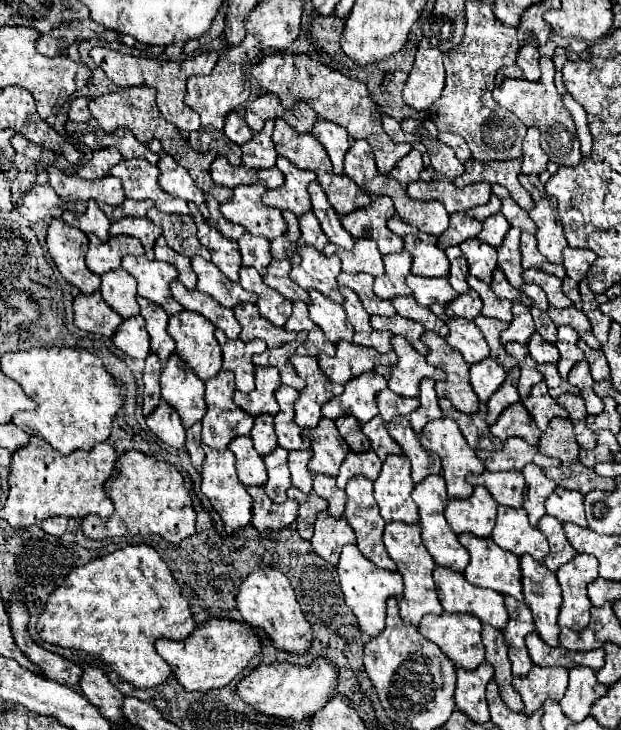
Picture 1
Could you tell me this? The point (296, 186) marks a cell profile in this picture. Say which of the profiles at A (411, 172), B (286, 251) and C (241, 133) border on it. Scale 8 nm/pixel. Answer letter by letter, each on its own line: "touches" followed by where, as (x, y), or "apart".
A: apart
B: touches (290, 210)
C: apart

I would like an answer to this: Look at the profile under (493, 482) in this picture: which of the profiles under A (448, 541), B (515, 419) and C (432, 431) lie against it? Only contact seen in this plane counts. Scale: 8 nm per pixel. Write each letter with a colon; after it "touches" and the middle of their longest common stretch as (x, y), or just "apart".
A: apart
B: apart
C: touches (472, 473)

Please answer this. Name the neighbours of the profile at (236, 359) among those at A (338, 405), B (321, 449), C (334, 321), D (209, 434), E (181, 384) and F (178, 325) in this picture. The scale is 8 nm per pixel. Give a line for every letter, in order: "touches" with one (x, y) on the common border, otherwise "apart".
A: apart
B: apart
C: apart
D: touches (234, 376)
E: apart
F: touches (219, 346)

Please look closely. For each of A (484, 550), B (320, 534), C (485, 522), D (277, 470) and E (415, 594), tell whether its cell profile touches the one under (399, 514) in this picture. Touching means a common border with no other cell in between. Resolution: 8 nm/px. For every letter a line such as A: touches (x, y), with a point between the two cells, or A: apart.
A: apart
B: apart
C: apart
D: apart
E: touches (402, 521)

